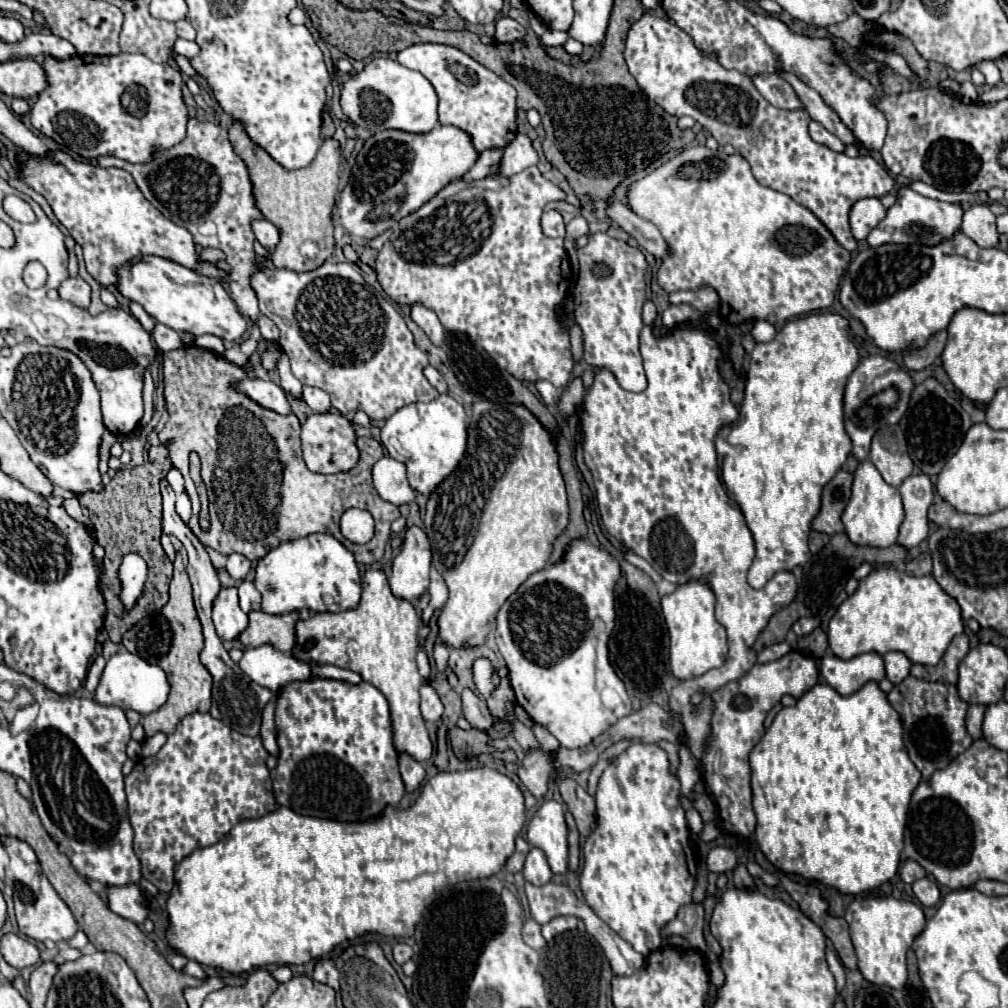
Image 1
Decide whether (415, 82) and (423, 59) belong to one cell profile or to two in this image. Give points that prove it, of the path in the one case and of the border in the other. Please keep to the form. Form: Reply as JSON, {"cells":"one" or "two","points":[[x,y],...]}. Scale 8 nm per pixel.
{"cells":"two","points":[[395,57],[400,65],[422,73],[434,86],[439,99],[437,110],[439,124]]}

